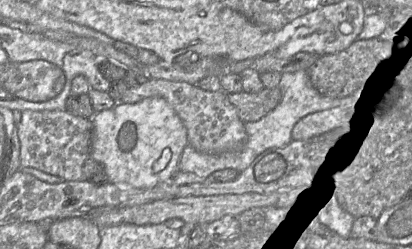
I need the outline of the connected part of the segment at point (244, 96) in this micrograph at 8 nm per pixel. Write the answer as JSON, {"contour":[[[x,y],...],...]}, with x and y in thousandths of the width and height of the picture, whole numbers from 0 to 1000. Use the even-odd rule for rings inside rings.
{"contour":[[[677,349],[638,353],[626,369],[575,369],[551,378],[551,398],[573,438],[578,470],[590,490],[624,482],[653,450],[680,402]]]}

